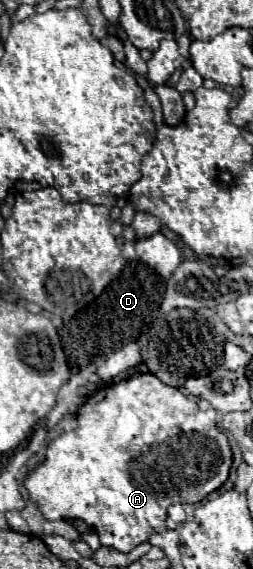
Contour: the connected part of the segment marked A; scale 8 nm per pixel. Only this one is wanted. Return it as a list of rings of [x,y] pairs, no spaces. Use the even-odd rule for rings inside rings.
[[[137,373],[114,385],[100,387],[78,409],[78,429],[56,437],[48,445],[44,461],[30,471],[26,479],[30,499],[46,519],[82,519],[98,533],[102,545],[128,553],[148,541],[152,533],[166,531],[166,511],[174,501],[198,503],[226,483],[232,467],[232,447],[228,437],[218,429],[216,417],[218,413],[214,409],[202,411],[194,397],[162,383],[152,373]]]

